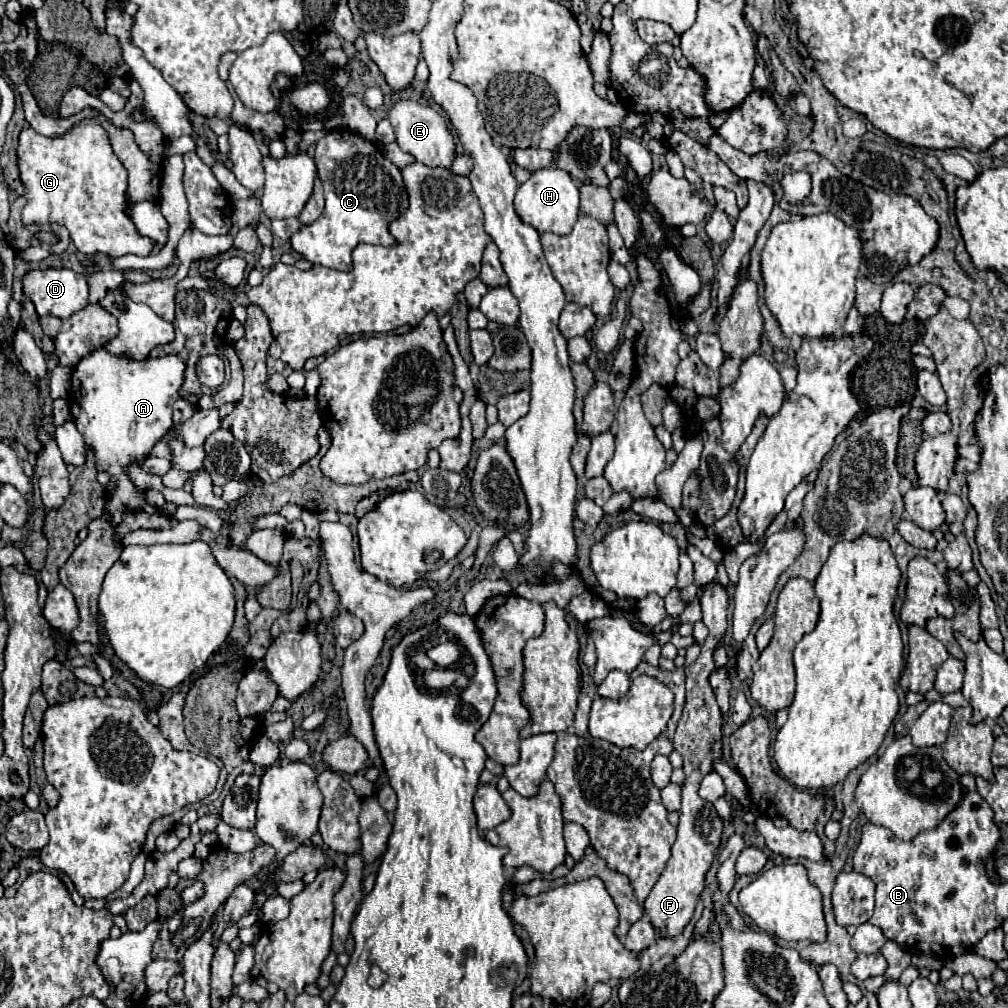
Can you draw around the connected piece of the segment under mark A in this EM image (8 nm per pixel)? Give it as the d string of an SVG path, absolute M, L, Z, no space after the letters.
M106 348L94 350L86 358L80 360L80 364L74 368L72 374L72 392L68 396L72 420L78 426L80 434L84 436L84 442L94 448L96 452L96 468L100 472L110 474L110 482L114 484L112 490L108 490L108 502L106 502L106 514L110 514L108 522L114 530L114 540L120 542L128 532L146 528L146 530L160 530L160 528L172 528L172 524L178 524L176 518L162 514L158 508L152 508L144 500L144 490L140 490L128 476L126 468L130 464L138 464L140 460L146 460L154 444L168 434L172 428L172 404L178 400L178 390L184 382L184 368L180 356L170 354L164 358L146 358L146 360L130 360L126 356L112 356L106 352Z

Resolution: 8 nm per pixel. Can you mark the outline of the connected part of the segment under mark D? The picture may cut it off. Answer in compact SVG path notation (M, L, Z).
M66 268L30 270L24 276L24 296L34 302L40 316L64 320L88 304L88 282Z

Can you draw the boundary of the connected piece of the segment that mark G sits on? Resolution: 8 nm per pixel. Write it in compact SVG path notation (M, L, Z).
M96 118L80 120L66 134L54 138L26 126L18 142L18 170L28 200L22 212L24 226L58 222L68 228L78 252L86 256L148 256L156 246L148 236L140 236L132 220L128 220L128 174L112 152L108 132Z

